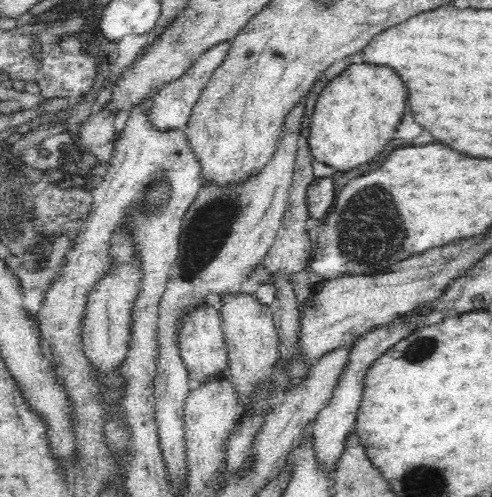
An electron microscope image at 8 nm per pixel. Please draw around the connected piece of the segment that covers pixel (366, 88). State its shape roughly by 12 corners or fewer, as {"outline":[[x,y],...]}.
{"outline":[[366,61],[326,83],[314,160],[370,162],[404,118],[408,88]]}

